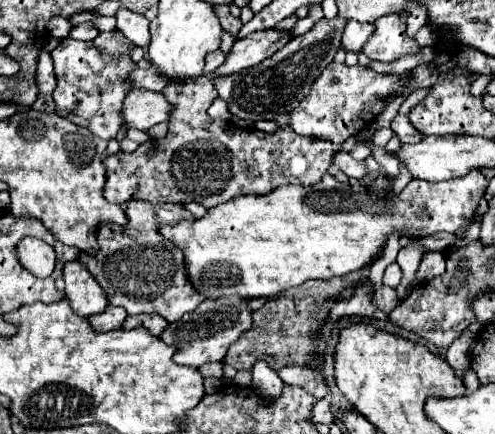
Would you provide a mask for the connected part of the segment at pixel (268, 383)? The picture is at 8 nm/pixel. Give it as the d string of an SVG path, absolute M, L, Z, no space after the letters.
M256 361L252 367L252 389L256 389L262 397L278 399L284 383L276 375L276 371L272 371L266 361Z

